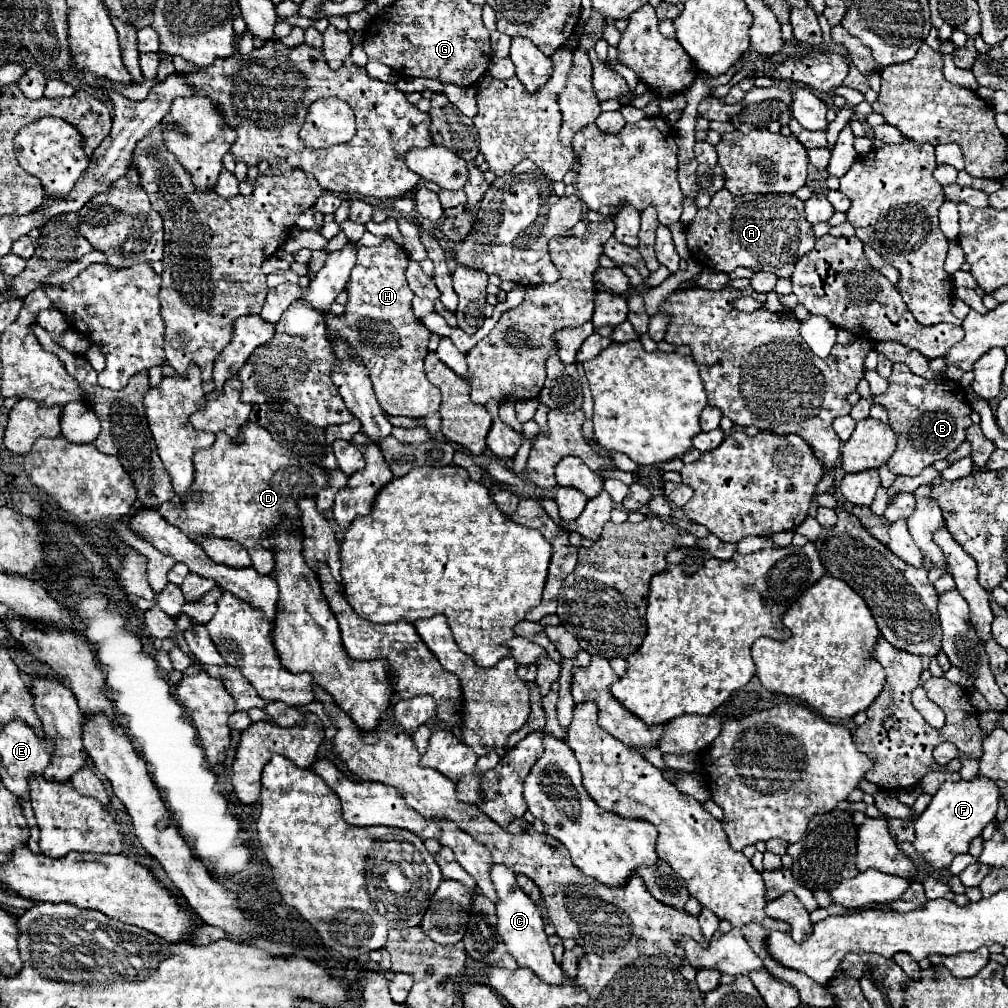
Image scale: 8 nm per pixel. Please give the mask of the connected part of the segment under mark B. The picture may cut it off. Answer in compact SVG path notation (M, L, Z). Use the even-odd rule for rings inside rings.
M894 364L894 372L888 378L888 390L884 394L872 396L870 400L861 398L852 406L850 416L857 422L869 417L869 408L873 404L880 404L886 408L890 418L888 424L896 434L898 444L886 466L890 468L890 472L898 476L918 476L936 460L944 460L966 440L966 430L972 424L970 420L972 408L956 382L924 380L912 374L904 364Z

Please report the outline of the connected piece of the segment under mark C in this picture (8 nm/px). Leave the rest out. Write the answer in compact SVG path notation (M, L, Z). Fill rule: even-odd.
M494 864L492 866L492 882L494 882L494 888L496 888L498 898L500 898L500 902L496 904L496 910L498 910L498 934L504 938L504 944L506 944L508 952L516 958L518 966L530 968L546 984L554 984L554 986L564 984L564 972L554 962L552 948L550 948L548 936L544 932L542 914L540 914L538 906L516 884L516 874L508 866Z

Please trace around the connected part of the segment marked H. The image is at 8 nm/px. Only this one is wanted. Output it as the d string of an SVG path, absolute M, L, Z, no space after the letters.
M390 238L376 248L360 246L356 266L346 284L346 316L326 316L326 326L330 332L346 338L362 364L374 372L370 380L376 400L386 414L422 418L440 408L440 390L430 384L424 374L424 356L428 354L430 332L410 308L414 292L406 284L406 264L406 250Z

